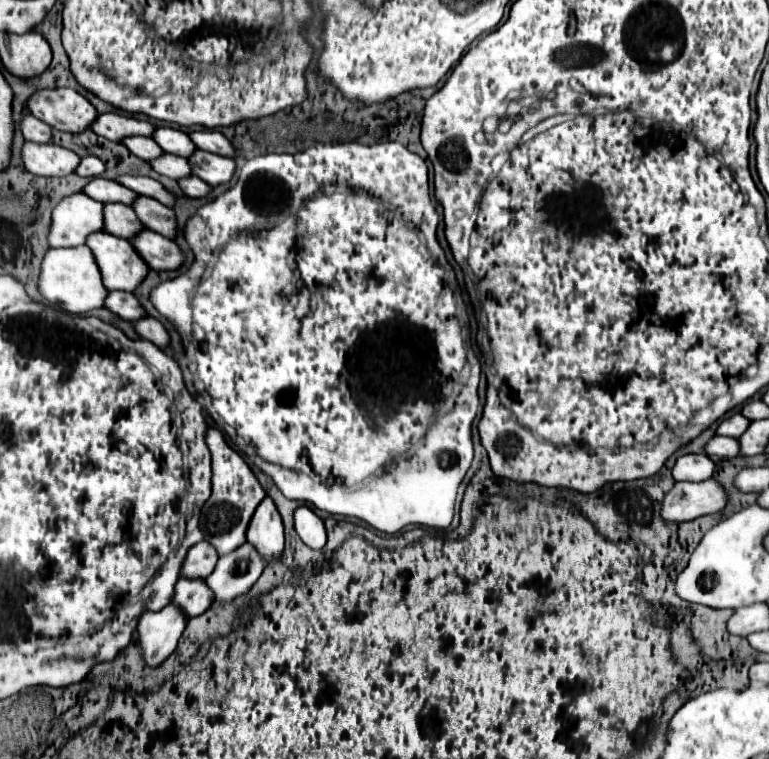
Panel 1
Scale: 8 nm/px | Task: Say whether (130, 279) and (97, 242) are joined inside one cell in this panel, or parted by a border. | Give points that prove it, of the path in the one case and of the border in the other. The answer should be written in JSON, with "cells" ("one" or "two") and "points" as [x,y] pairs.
{"cells":"one","points":[[114,257]]}

